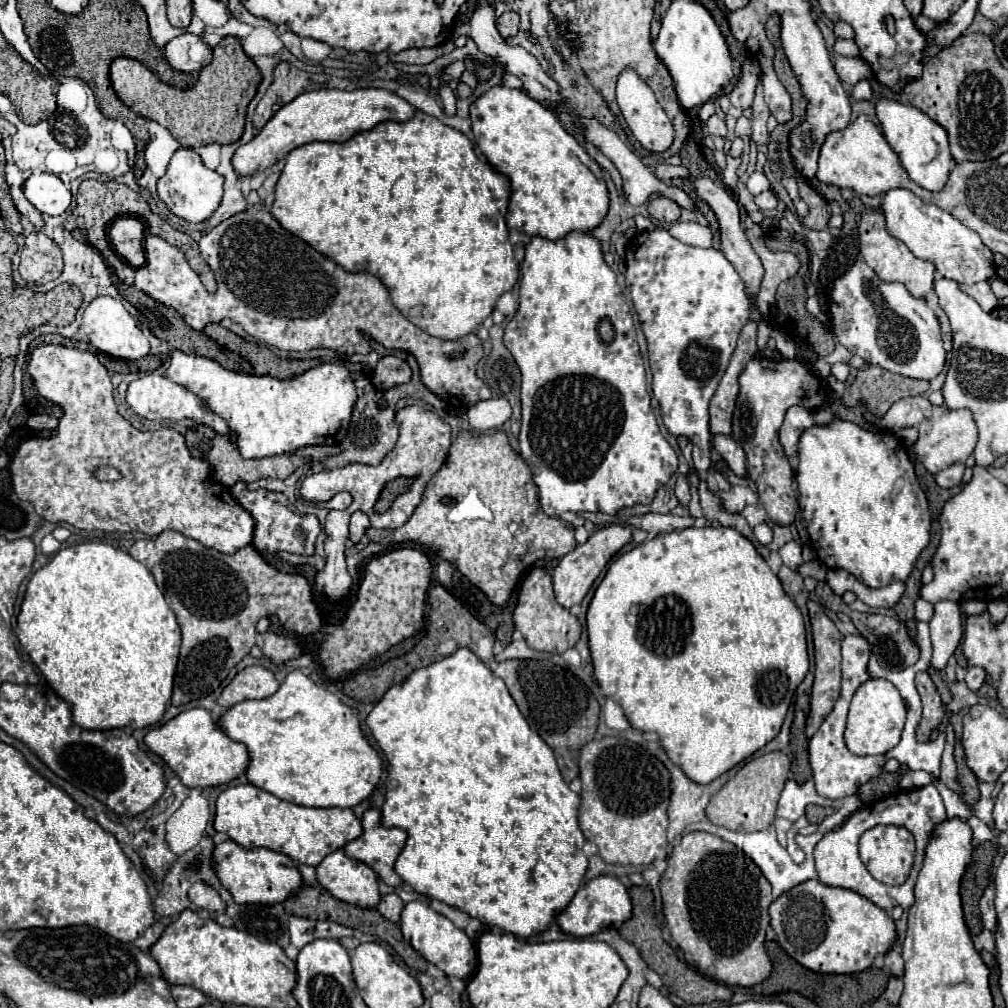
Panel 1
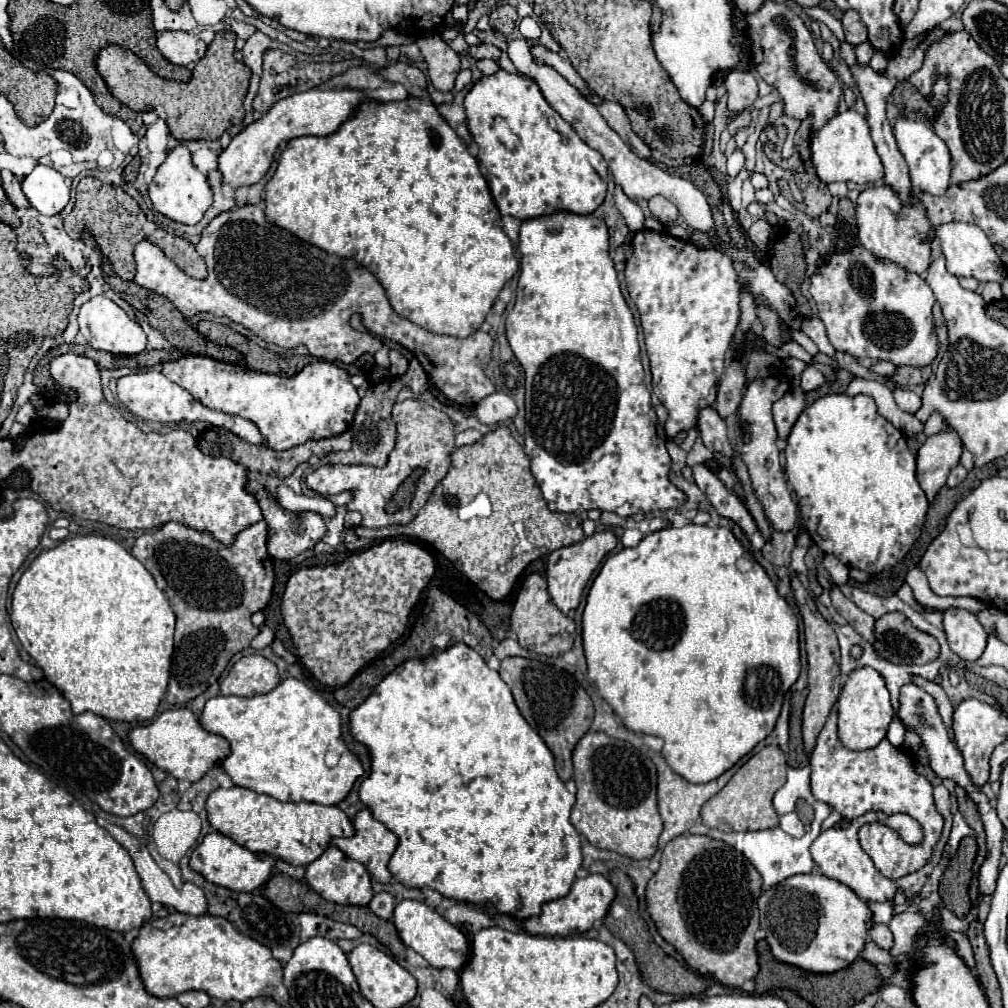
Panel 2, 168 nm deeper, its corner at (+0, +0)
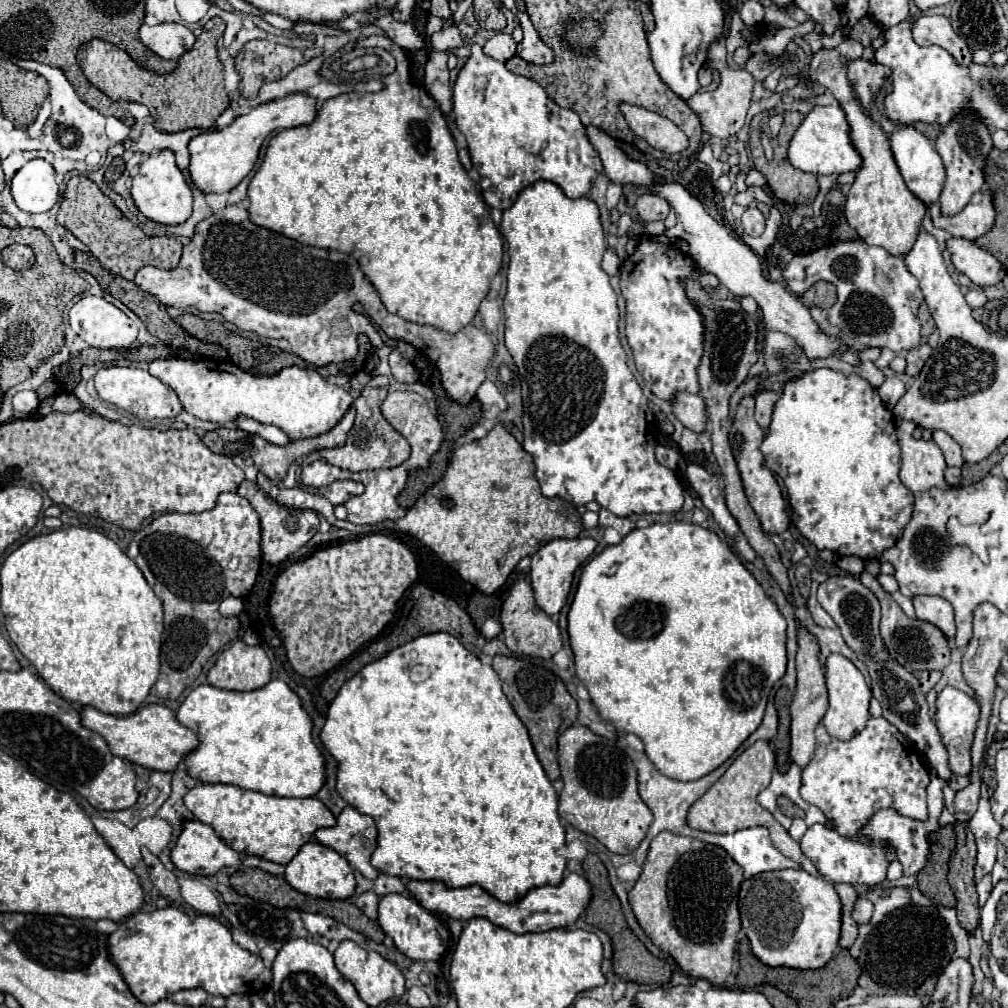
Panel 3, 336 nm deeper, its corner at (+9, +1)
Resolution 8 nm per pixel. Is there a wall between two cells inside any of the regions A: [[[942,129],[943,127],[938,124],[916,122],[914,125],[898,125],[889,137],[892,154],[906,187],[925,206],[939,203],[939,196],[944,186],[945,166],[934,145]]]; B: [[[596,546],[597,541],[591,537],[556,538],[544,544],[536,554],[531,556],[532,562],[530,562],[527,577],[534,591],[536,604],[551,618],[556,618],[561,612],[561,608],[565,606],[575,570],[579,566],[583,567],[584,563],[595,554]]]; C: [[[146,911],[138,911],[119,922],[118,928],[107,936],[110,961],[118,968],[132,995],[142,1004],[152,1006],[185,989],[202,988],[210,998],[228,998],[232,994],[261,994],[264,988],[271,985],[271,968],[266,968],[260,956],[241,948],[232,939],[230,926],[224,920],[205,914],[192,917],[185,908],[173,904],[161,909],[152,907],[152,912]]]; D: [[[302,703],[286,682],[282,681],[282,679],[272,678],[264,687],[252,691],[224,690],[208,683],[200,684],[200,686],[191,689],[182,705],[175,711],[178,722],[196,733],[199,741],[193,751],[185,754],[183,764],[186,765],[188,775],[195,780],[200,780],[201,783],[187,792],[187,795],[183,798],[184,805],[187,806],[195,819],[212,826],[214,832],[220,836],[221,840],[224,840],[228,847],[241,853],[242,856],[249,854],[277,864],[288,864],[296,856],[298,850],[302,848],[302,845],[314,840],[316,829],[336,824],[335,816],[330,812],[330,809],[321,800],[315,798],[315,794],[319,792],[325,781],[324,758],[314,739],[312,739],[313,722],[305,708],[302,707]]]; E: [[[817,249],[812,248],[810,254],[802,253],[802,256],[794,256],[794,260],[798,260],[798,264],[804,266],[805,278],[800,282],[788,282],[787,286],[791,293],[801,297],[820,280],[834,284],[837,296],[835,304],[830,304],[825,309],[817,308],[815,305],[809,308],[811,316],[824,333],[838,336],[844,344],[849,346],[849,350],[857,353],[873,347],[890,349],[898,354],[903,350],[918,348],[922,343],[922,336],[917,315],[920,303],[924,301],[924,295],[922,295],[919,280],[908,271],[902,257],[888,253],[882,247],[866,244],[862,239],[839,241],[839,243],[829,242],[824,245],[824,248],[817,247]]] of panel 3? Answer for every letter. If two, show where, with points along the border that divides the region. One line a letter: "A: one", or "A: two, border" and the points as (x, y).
A: two, border (913, 125), (917, 131), (920, 131), (933, 144)
B: one
C: one
D: two, border (201, 783), (232, 783), (243, 789), (252, 789), (266, 794), (286, 797), (314, 797)
E: one

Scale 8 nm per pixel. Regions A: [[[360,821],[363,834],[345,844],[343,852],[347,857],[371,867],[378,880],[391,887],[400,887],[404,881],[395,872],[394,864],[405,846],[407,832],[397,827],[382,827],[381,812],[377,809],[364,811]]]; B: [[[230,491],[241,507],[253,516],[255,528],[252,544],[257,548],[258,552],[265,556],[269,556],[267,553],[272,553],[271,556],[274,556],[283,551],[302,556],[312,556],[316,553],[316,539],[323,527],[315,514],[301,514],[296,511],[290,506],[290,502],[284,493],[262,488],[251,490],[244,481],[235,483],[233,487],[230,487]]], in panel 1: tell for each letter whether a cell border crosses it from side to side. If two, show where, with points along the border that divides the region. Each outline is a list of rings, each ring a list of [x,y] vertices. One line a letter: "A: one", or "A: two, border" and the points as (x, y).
A: one
B: one

